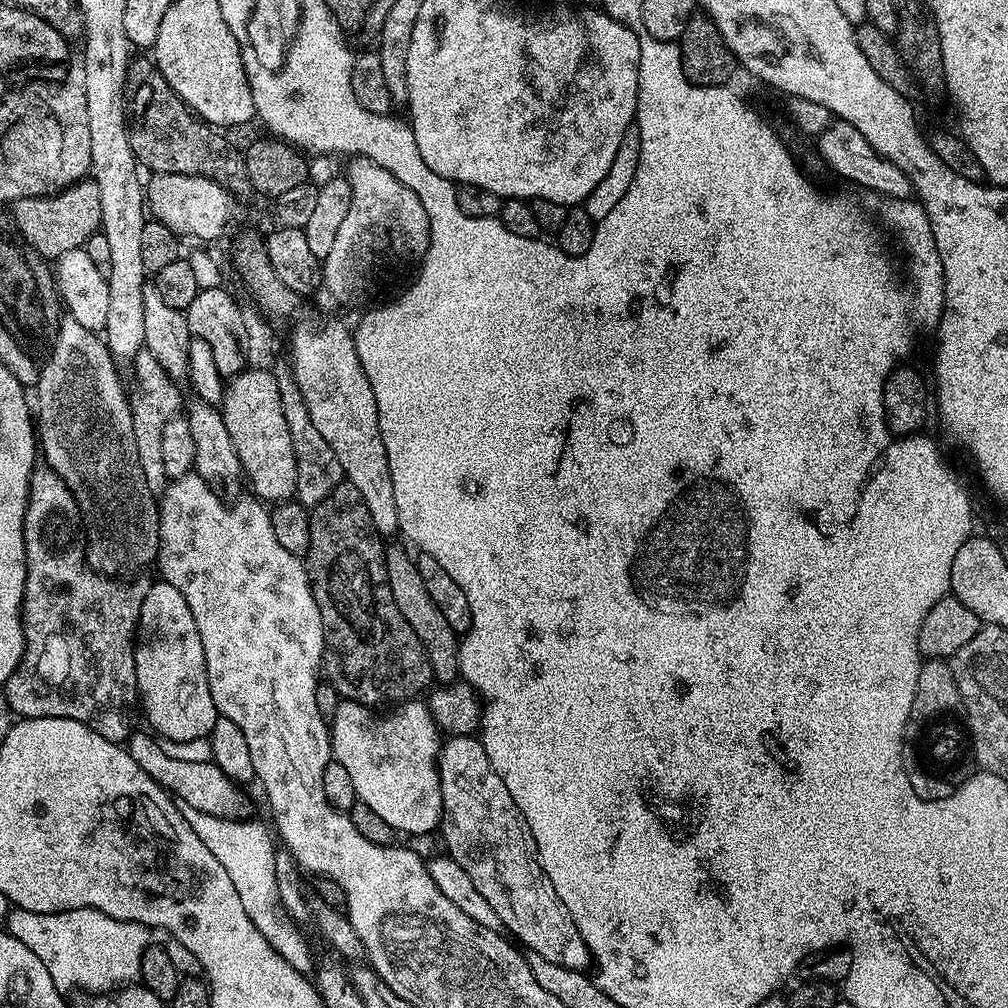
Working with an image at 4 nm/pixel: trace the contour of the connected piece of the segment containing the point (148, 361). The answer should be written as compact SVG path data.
M141 350L130 367L140 383L140 393L131 401L132 421L134 422L134 443L138 446L138 462L142 462L142 474L146 474L146 482L153 494L163 493L170 477L166 474L166 466L162 466L162 430L166 430L166 422L170 418L181 415L180 388L175 379L168 376L166 370L158 364L150 352Z

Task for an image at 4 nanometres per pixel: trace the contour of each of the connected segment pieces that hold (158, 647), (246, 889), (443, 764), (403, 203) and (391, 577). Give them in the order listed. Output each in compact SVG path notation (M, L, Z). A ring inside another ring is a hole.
M165 580L149 583L146 598L142 598L140 620L136 624L136 690L142 712L152 723L151 731L165 741L177 740L177 745L207 738L217 718L214 698L210 698L210 682L206 678L206 654L202 650L202 637L198 634L198 622L182 598L178 586L170 586Z
M215 816L213 820L208 820L208 824L212 824L212 836L220 836L220 844L216 844L216 848L220 848L220 852L228 852L228 856L220 856L218 862L224 860L222 867L226 869L226 874L230 874L230 882L234 882L234 890L238 890L238 898L242 898L242 910L246 910L250 922L254 922L254 926L258 926L258 930L266 938L266 942L270 942L274 951L286 962L290 962L290 966L294 966L294 970L305 974L311 973L313 971L312 952L308 949L307 942L291 928L293 925L282 913L280 896L276 893L276 853L278 848L277 845L272 845L273 833L269 829L268 833L262 825L255 824L252 818L224 819Z
M475 735L445 739L438 767L444 799L438 832L444 835L447 855L470 874L482 898L486 898L486 902L494 906L494 914L502 918L504 928L512 931L511 935L528 952L542 954L546 962L587 969L592 964L592 956L586 942L536 859L534 834L530 834L522 810L514 806L506 782L502 782L494 766L490 766L490 758L486 758L479 739Z
M357 156L347 161L350 182L350 210L334 237L334 247L322 261L322 284L336 300L356 304L368 296L376 271L407 260L423 261L430 242L430 222L418 194L411 186L398 182L390 170L378 162Z
M389 543L384 550L386 578L390 582L390 594L398 606L398 610L402 610L402 618L406 618L406 622L410 622L414 634L418 634L418 642L422 642L425 652L428 653L428 661L432 667L433 677L437 681L441 680L441 685L447 686L460 676L461 637L452 629L450 622L446 622L446 617L442 615L442 610L438 610L438 605L435 604L434 598L430 598L430 593L426 590L426 586L422 586L422 574L418 574L418 566L413 553L408 553L407 550L409 551L409 549L407 547L404 548L399 548L398 545Z

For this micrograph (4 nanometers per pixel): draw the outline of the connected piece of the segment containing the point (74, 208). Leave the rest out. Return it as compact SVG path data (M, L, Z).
M85 178L63 192L57 192L55 196L18 198L11 201L10 215L15 231L24 243L31 246L39 256L55 258L66 254L66 250L82 248L93 234L101 231L102 205L99 202L98 186Z

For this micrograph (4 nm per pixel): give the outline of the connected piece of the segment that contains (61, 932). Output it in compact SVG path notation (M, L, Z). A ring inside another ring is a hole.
M13 907L8 914L6 931L18 938L18 942L24 943L31 952L38 954L50 978L54 978L54 986L58 986L58 990L65 994L71 994L75 988L81 988L84 994L108 994L121 986L131 985L139 977L142 954L154 940L153 933L144 924L110 918L102 914L102 910L93 908L38 914Z

